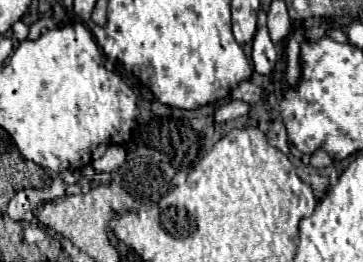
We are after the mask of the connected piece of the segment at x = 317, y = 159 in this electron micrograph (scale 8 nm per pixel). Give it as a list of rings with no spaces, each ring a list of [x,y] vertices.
[[[315,150],[311,154],[311,166],[323,168],[323,166],[331,166],[331,164],[333,164],[333,160],[331,160],[331,156],[325,150]]]

